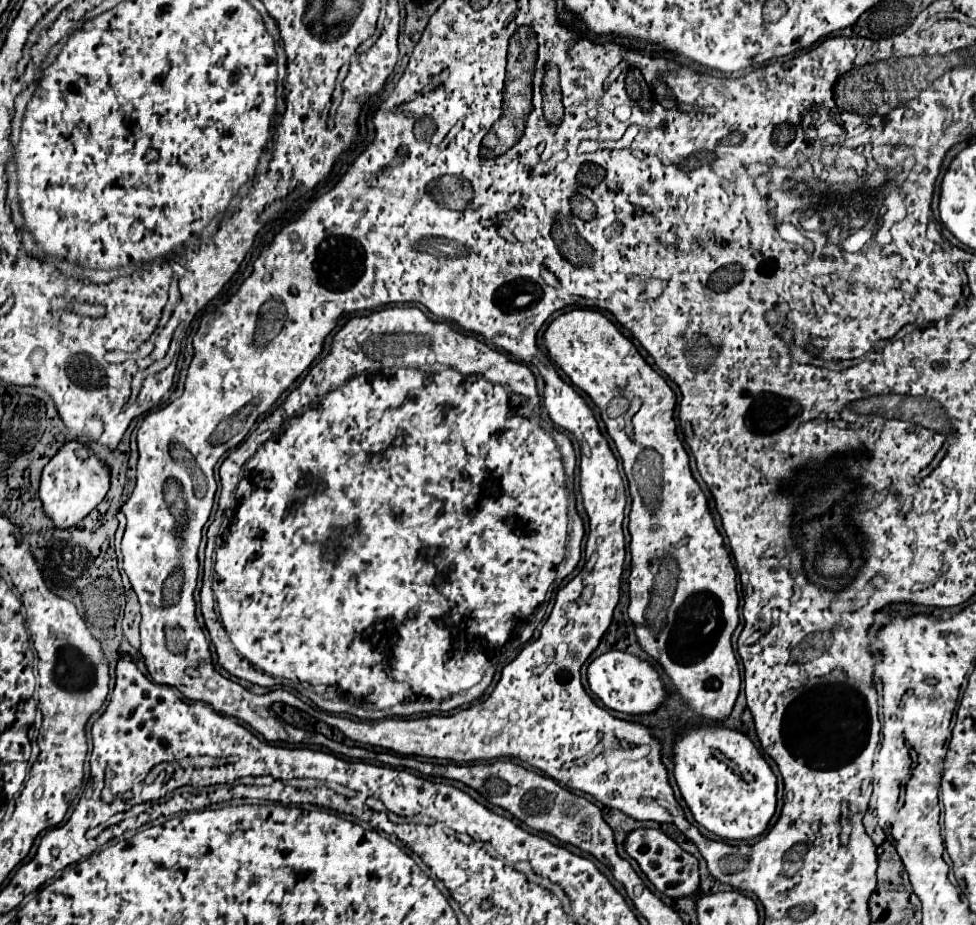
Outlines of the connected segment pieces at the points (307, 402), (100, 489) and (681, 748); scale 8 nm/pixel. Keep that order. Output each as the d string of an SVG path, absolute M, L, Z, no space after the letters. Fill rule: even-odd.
M385 307L385 309L381 309L381 311L373 311L373 313L369 313L369 315L361 315L361 317L351 317L351 319L349 319L349 321L347 321L347 323L345 323L345 325L343 325L343 329L341 329L341 331L337 331L337 333L335 333L335 337L333 337L333 345L331 345L331 351L330 351L330 353L329 353L329 354L328 354L328 355L327 355L327 356L326 356L326 357L325 357L325 358L324 358L324 359L323 359L323 361L319 361L319 363L317 363L317 365L315 365L315 367L311 367L311 371L309 371L309 373L307 373L307 377L305 377L305 379L303 379L303 383L301 383L301 385L299 385L299 387L297 387L297 389L293 389L293 391L291 391L291 395L289 395L289 399L287 399L287 401L285 401L285 403L283 403L283 405L279 405L279 407L277 407L277 409L275 409L275 411L273 411L273 413L271 413L271 415L269 415L269 417L265 417L265 419L269 419L269 421L279 421L279 429L277 429L277 431L275 431L275 433L273 433L273 437L269 437L269 441L265 441L265 445L263 445L263 443L261 443L261 445L259 445L259 435L253 435L253 433L251 433L251 435L247 435L247 437L245 437L245 441L243 441L243 443L241 443L241 445L239 445L239 447L237 447L237 449L233 449L233 451L231 451L231 453L229 453L229 455L227 455L227 457L225 457L225 459L223 459L223 463L221 463L221 467L219 467L219 475L220 475L220 478L221 478L221 495L220 495L220 498L219 498L219 502L218 502L218 508L217 508L217 511L216 511L216 514L215 514L215 518L214 518L214 521L213 521L213 523L212 523L212 524L211 524L211 526L210 526L210 527L209 527L209 529L208 529L208 532L207 532L207 537L208 537L208 540L207 540L207 545L206 545L206 549L205 549L205 560L204 560L204 569L203 569L203 574L204 574L204 575L203 575L203 585L202 585L202 587L201 587L201 591L200 591L200 605L201 605L201 609L203 609L203 617L205 617L205 625L207 625L207 631L209 631L209 635L211 635L211 641L213 641L213 645L215 645L215 649L217 649L217 655L219 655L219 663L221 663L221 667L223 667L223 669L227 669L227 671L229 671L229 673L231 673L231 675L235 675L235 677L239 677L239 679L245 679L245 681L251 681L251 683L257 683L257 685L263 685L263 687L271 687L271 685L273 685L273 677L285 677L285 679L291 679L291 681L297 681L297 683L303 683L303 685L307 685L307 687L311 687L311 688L304 688L304 689L303 689L303 694L304 694L304 695L305 695L305 696L307 696L307 697L308 697L308 698L309 698L309 699L310 699L310 700L311 700L311 702L312 702L312 703L313 703L313 704L314 704L314 705L316 705L316 706L317 706L317 707L318 707L318 708L319 708L319 709L325 709L325 711L331 711L331 713L349 713L349 715L355 715L355 717L359 717L359 719L367 719L367 721L375 721L375 711L369 711L369 709L361 709L361 707L351 707L351 705L349 705L349 703L353 703L353 705L357 705L357 703L369 703L369 705L373 705L373 707L375 707L375 709L387 709L387 707L393 707L393 705L397 705L397 703L405 703L405 701L441 701L441 699L445 699L445 697L449 697L449 695L453 695L453 693L459 693L459 691L467 691L467 689L471 689L471 687L473 687L473 685L477 685L477 683L479 683L479 681L481 681L481 677L493 677L493 675L494 675L494 673L495 673L495 670L491 670L491 669L497 669L497 667L501 667L501 665L503 665L503 663L509 663L509 661L511 661L511 659L513 659L513 657L515 657L515 655L517 655L517 651L519 651L519 649L521 649L521 647L523 647L523 645L525 645L525 641L527 641L527 633L525 633L525 629L523 629L523 627L525 627L525 625L527 625L527 621L529 621L529 617L531 617L531 615L533 615L533 611L535 611L535 607L537 607L537 605L539 605L539 603L543 603L543 599L545 599L545 595L547 595L547 596L546 596L546 597L547 597L547 599L549 599L549 598L551 598L551 596L552 596L552 594L553 594L553 593L554 593L554 592L555 592L555 591L556 591L556 590L557 590L557 589L558 589L558 588L559 588L559 587L560 587L560 585L561 585L561 583L562 583L562 581L563 581L563 579L565 579L565 577L567 577L567 575L569 575L569 573L571 573L571 571L573 571L573 569L575 569L575 567L577 567L577 563L579 563L579 557L581 557L581 541L583 541L583 535L585 535L585 529L583 529L583 521L581 521L581 517L579 517L579 515L577 515L577 510L576 510L576 505L575 505L575 504L576 504L576 500L575 500L575 495L574 495L574 492L573 492L573 487L574 487L574 477L575 477L575 469L576 469L576 455L575 455L575 451L573 451L573 445L571 445L571 441L569 441L569 439L567 439L567 436L566 436L566 435L564 435L564 434L562 434L562 433L560 433L560 432L559 432L559 433L558 433L558 435L557 435L557 434L554 434L554 436L553 436L553 434L551 434L551 433L545 433L545 430L543 430L543 429L541 429L541 427L539 427L539 421L537 421L537 417L539 417L539 414L538 414L538 415L537 415L537 414L536 414L536 415L535 415L535 411L539 411L539 409L537 409L537 408L541 408L541 406L540 406L540 397L537 397L537 387L535 387L535 377L533 377L533 373L531 373L531 369L529 369L529 367L527 367L527 365L523 365L523 363L517 363L517 361L511 361L511 359L507 359L507 357L505 357L505 355L503 355L503 353L499 353L499 351L495 351L495 349L491 349L491 347L487 347L487 345L485 345L485 343L483 343L483 341L479 341L479 339L475 339L475 337L469 337L469 335L463 335L463 333L459 333L459 331L455 331L455 329L453 329L453 327L451 327L451 325L447 325L447 323L439 323L439 321L431 321L431 319L429 319L429 317L425 317L425 315L423 315L423 313L421 313L421 311L419 311L419 309L417 309L417 307ZM367 369L377 369L377 373L371 373L371 374L368 374L368 377L369 377L369 378L367 378L367 375L365 375L365 373L361 373L361 371L367 371ZM565 483L567 483L567 485L568 485L568 486L567 486L567 487L568 487L568 491L569 491L569 494L570 494L570 496L569 496L569 506L568 506L568 509L569 509L569 519L571 519L571 523L569 523L569 521L567 521L567 491L565 491ZM453 603L455 603L455 607L457 607L457 615L455 615L455 613L453 613L453 611L449 611L449 609L451 609L451 605L453 605ZM503 645L505 645L505 651L503 651L503 657L501 657L501 663L497 663L497 661L495 661L495 667L491 667L491 659L489 659L489 655L487 655L487 651L489 651L489 647L503 647Z
M75 441L61 447L61 451L45 465L41 475L39 499L45 515L57 529L69 529L83 521L107 495L109 491L109 467L101 463L95 453Z
M725 725L685 727L673 745L675 779L695 821L727 841L759 837L775 815L777 777L747 735Z

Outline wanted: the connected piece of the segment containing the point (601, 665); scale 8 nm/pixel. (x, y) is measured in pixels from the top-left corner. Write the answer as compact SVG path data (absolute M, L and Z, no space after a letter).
M609 651L593 659L587 667L587 681L591 691L613 711L623 711L629 715L641 715L655 711L665 699L665 687L659 679L659 673L635 655L623 651Z

